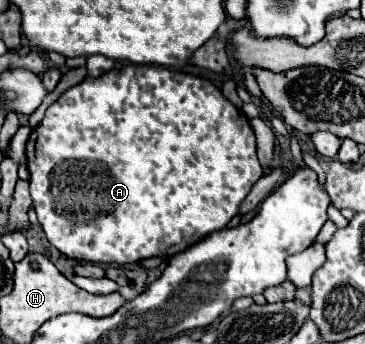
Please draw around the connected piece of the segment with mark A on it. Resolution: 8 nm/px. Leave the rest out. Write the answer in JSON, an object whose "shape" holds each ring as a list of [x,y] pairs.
{"shape":[[[127,65],[123,69],[111,69],[95,79],[87,77],[79,85],[67,89],[47,109],[43,121],[31,131],[31,137],[27,141],[27,169],[31,173],[29,183],[31,183],[33,207],[47,235],[47,241],[71,259],[91,263],[117,263],[117,265],[131,265],[147,257],[167,259],[195,245],[205,235],[225,229],[227,223],[239,213],[239,207],[243,199],[249,195],[253,183],[263,175],[249,119],[239,111],[239,123],[237,123],[237,107],[223,97],[221,89],[197,75],[159,65]]]}

